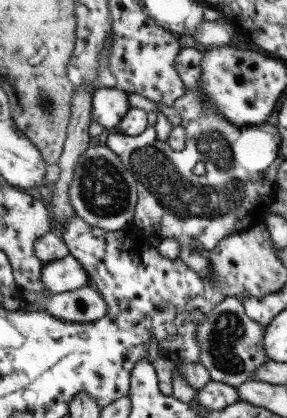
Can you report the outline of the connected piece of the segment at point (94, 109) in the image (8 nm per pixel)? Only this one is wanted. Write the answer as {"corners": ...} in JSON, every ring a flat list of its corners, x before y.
{"corners":[[98,86,92,92,91,106,91,122,96,122,102,129,113,128,128,111,128,93,118,88]]}

